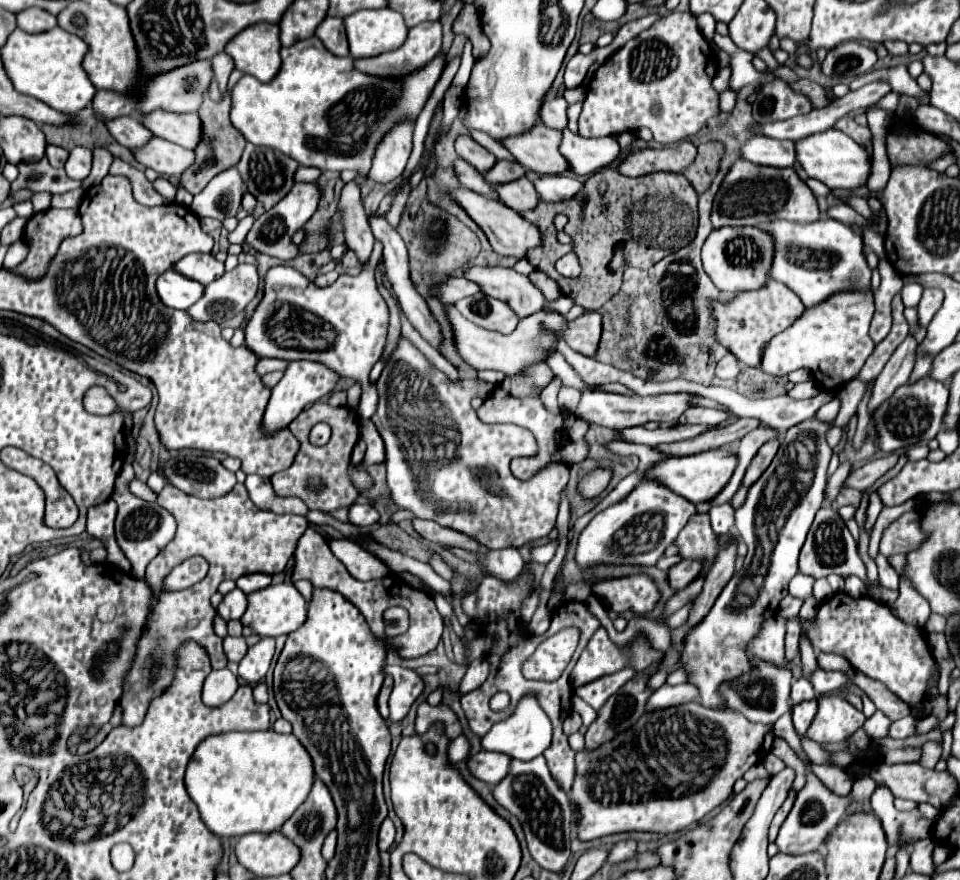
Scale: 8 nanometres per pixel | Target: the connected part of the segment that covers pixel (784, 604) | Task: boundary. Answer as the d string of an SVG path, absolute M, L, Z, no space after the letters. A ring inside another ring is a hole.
M785 596L781 602L779 602L779 616L783 618L795 618L801 610L801 604L803 600L801 598L793 598L793 596Z

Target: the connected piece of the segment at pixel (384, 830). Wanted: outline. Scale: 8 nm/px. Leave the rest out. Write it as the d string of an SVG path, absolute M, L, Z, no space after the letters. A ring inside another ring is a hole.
M385 818L383 824L381 824L381 830L379 830L379 850L381 852L389 850L393 840L395 840L395 826L393 826L393 822L389 818Z

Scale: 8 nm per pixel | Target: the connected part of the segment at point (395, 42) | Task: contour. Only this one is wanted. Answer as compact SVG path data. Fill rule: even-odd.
M359 10L345 18L347 40L353 58L367 58L401 46L407 38L407 26L395 10Z

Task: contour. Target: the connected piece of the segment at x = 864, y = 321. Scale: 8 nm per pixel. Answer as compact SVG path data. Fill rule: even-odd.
M847 290L829 296L827 300L805 308L787 330L773 336L763 350L759 368L771 376L785 376L797 368L817 372L817 380L825 390L843 386L855 378L873 352L875 344L869 336L869 324L875 312L873 290Z

